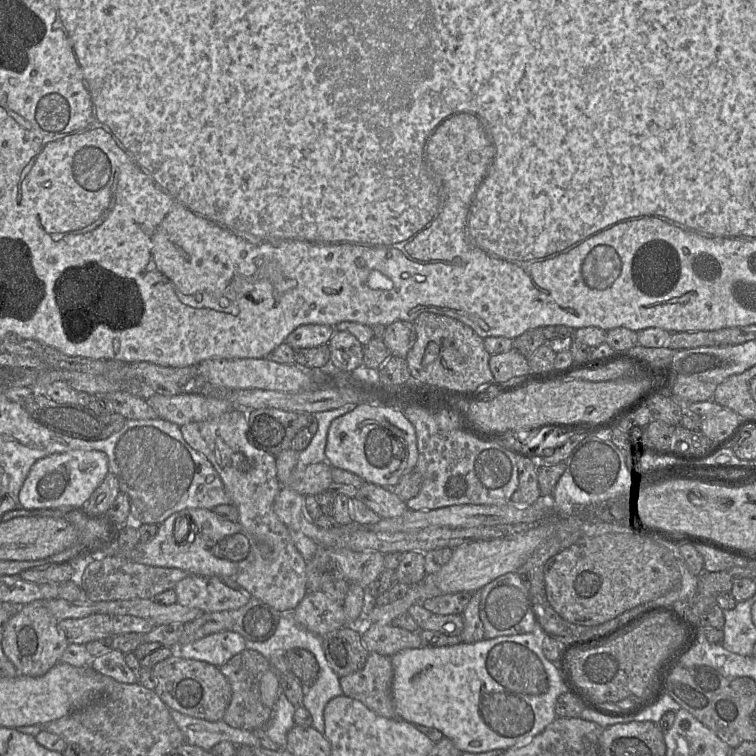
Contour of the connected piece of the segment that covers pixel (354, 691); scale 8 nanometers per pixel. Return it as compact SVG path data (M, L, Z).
M369 653L362 669L340 678L345 696L359 700L376 714L397 719L393 694L393 665L391 657Z

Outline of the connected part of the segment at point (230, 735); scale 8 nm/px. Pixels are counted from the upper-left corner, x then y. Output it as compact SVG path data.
M171 709L170 714L184 734L187 745L198 746L209 752L222 741L228 741L235 745L261 747L253 731L233 728L223 720L209 722Z

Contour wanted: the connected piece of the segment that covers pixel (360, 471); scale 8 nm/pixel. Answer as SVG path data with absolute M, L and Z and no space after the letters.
M383 403L359 404L331 422L325 455L331 467L354 473L366 483L392 489L404 473L416 467L416 431L400 406L387 406Z

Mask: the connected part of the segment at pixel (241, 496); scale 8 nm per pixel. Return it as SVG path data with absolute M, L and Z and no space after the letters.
M232 409L211 420L182 425L180 431L184 440L194 450L205 456L220 475L225 490L231 499L231 504L238 509L238 522L257 540L263 541L270 546L269 557L262 557L260 551L256 550L255 559L243 567L236 575L235 581L238 584L238 589L263 601L279 612L294 610L307 594L306 562L295 547L288 528L274 512L274 500L281 490L281 484L277 479L275 456L256 448L248 441L247 412L241 409Z

